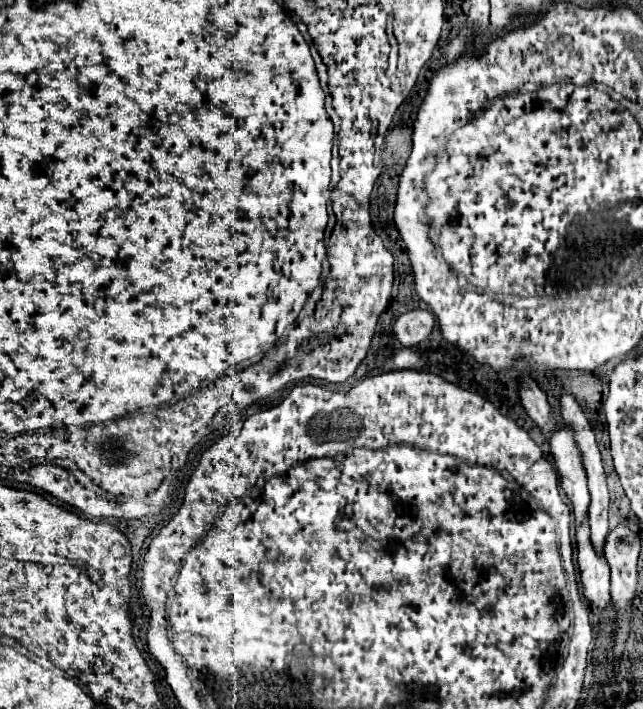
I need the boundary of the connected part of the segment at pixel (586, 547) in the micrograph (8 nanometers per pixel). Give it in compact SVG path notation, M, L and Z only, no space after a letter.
M584 521L576 529L578 539L578 567L580 567L580 581L584 587L584 601L606 609L610 605L610 567L602 555L596 555L590 543L590 527Z

